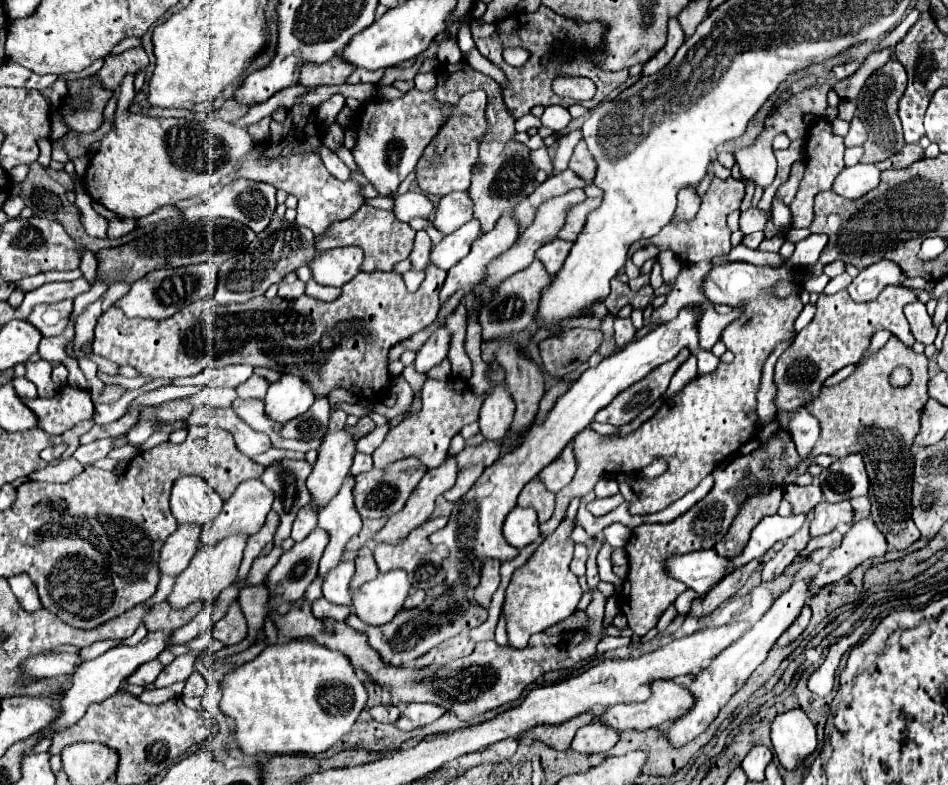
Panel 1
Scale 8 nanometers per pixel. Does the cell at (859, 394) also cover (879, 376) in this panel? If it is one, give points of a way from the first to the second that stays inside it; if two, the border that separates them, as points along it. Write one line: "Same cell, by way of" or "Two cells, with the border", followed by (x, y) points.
Same cell, by way of (870, 389)

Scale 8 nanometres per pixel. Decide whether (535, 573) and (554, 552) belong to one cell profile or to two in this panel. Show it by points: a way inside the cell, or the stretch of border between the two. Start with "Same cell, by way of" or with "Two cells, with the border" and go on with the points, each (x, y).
Same cell, by way of (546, 565)

